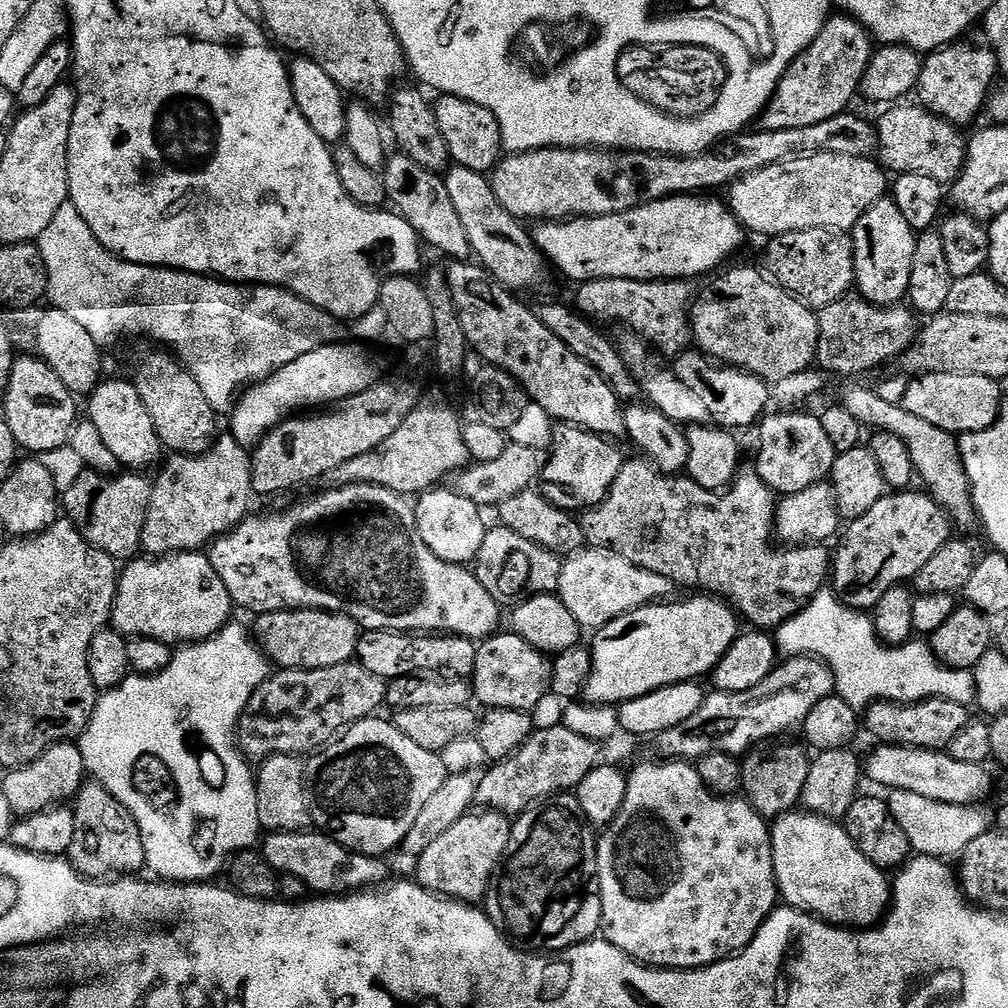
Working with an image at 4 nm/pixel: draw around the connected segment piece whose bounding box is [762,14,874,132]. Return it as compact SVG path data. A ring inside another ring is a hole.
M844 14L833 15L822 26L818 38L806 46L802 54L792 59L792 64L784 72L784 77L778 82L768 99L768 106L762 113L763 131L802 130L802 126L818 126L818 122L826 122L826 118L834 118L838 114L849 111L852 99L857 99L859 86L868 63L872 61L874 41L855 20Z

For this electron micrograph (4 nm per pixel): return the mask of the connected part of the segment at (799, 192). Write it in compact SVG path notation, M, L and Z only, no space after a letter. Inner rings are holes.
M814 154L814 158L798 158L775 164L749 176L744 176L731 185L727 207L749 233L757 232L763 238L781 236L787 232L802 230L826 230L837 234L851 233L852 228L879 200L885 199L890 180L885 169L872 158L850 158L842 154Z

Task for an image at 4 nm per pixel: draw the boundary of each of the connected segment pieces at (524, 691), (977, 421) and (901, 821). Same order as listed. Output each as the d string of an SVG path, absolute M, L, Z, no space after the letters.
M509 634L500 636L497 640L492 640L476 656L476 673L470 676L470 683L475 695L480 696L488 706L497 708L508 708L511 710L528 710L531 704L536 704L539 700L549 699L552 687L550 678L552 677L552 660L543 652L537 651L526 642L522 642L519 636Z
M926 374L913 379L904 395L903 405L914 418L922 418L930 422L930 426L938 426L953 434L965 432L981 432L996 420L1000 412L1001 385L990 378L963 376L962 374Z
M899 790L893 791L889 796L892 797L887 797L886 800L888 811L892 813L896 825L904 831L909 849L922 856L959 857L966 850L966 846L970 846L970 842L974 842L974 838L981 836L990 826L990 812L984 806L943 804Z

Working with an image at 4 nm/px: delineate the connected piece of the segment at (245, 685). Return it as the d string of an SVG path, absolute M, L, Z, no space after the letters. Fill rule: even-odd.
M232 614L225 615L224 619L221 620L216 628L209 634L202 636L196 641L184 642L179 646L173 647L168 653L166 666L162 666L162 670L154 671L150 675L129 672L127 676L123 676L115 683L100 686L95 689L92 697L92 713L88 719L87 726L84 727L84 731L81 732L78 737L78 743L80 753L83 754L85 761L87 761L91 767L93 764L93 766L101 772L99 775L103 777L106 784L106 779L108 779L109 785L107 784L107 787L114 793L115 799L119 801L137 821L145 816L149 816L150 810L140 805L140 800L136 800L136 796L132 796L132 768L135 766L136 760L140 760L140 756L156 756L158 759L164 760L164 764L168 764L168 772L172 772L172 780L176 780L176 808L172 808L172 812L158 812L153 817L155 839L152 844L155 849L160 851L160 856L154 857L152 864L160 871L157 873L159 873L161 877L174 880L191 880L193 878L203 877L205 875L203 872L211 866L212 860L218 859L219 861L221 857L233 849L239 849L241 845L253 835L254 827L252 828L252 824L254 825L254 809L256 806L254 802L254 790L252 789L254 760L248 757L250 748L246 743L244 727L248 717L248 711L252 708L254 698L256 698L258 694L262 694L262 690L266 690L266 686L270 686L270 682L274 682L278 675L278 669L267 656L265 649L263 652L258 646L255 627L257 628L257 625L253 623L251 619L237 618Z

